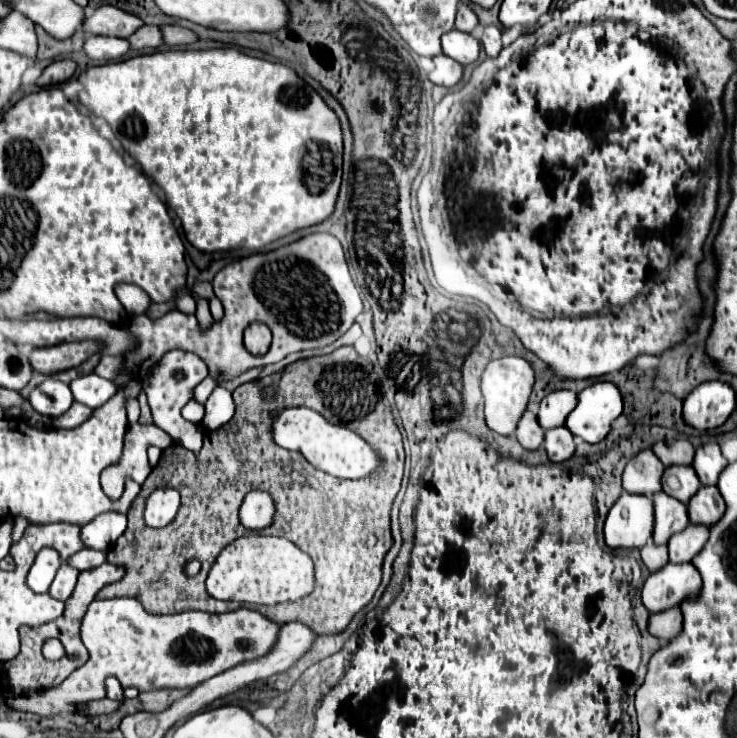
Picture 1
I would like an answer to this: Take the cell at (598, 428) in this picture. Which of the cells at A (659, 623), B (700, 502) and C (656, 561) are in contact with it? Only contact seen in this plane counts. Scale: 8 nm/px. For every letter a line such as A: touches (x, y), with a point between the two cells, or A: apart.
A: apart
B: apart
C: apart

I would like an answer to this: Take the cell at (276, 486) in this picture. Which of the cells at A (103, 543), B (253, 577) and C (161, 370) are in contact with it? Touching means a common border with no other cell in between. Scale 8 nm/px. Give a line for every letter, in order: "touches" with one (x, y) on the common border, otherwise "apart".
A: touches (121, 534)
B: touches (274, 536)
C: touches (190, 449)

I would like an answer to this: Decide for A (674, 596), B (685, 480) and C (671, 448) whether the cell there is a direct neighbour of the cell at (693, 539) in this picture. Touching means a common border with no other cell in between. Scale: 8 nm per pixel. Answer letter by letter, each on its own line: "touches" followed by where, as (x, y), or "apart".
A: touches (679, 562)
B: apart
C: apart

